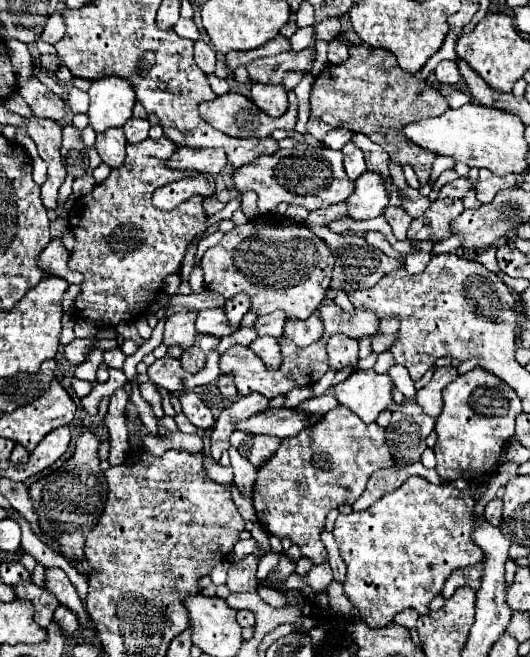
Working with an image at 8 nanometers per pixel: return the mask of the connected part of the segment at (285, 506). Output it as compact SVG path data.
M339 405L325 413L313 427L307 427L295 437L283 439L277 453L259 467L257 481L253 485L253 505L257 511L257 519L269 535L275 535L279 539L289 537L291 543L299 547L301 557L307 557L313 565L325 563L327 551L321 543L321 531L327 511L341 505L353 505L365 491L369 477L375 471L393 465L393 455L385 443L385 431L377 423L363 423L355 413Z

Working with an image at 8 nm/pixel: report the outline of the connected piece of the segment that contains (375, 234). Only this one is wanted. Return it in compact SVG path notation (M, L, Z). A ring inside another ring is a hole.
M365 231L365 241L369 243L369 245L373 245L373 247L377 247L377 249L381 249L387 257L395 257L395 259L405 259L399 251L395 251L391 245L389 245L389 241L385 239L385 235L383 233L379 233L379 231Z

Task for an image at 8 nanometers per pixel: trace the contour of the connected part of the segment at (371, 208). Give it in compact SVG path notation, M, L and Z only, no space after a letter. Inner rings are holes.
M365 171L355 181L355 185L355 195L345 201L349 207L349 215L353 219L373 219L383 215L389 205L389 193L385 189L383 177L373 171Z

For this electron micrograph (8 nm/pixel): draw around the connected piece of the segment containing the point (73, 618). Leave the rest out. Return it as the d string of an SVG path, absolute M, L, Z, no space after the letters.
M59 605L57 611L55 611L55 621L61 625L61 629L63 629L67 635L73 635L73 633L79 629L79 619L77 619L77 615L75 615L69 607Z

